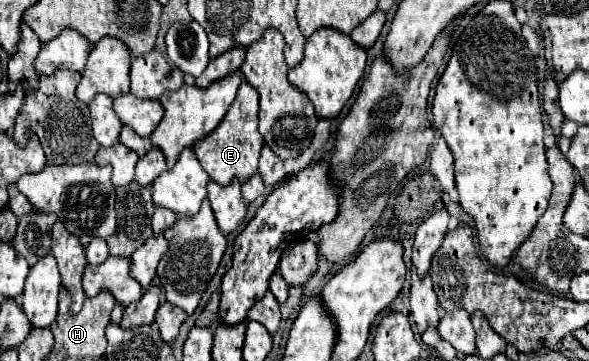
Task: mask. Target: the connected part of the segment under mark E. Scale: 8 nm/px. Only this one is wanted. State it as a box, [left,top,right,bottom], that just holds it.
[192,80,264,186]

